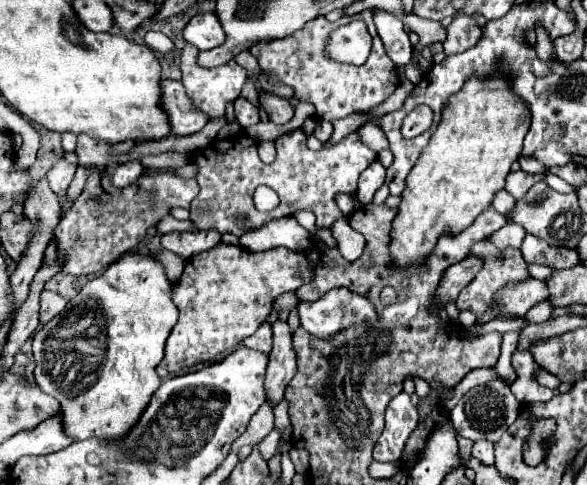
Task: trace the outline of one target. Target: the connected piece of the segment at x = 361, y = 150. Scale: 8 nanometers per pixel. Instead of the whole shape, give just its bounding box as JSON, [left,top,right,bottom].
[189,129,377,237]

